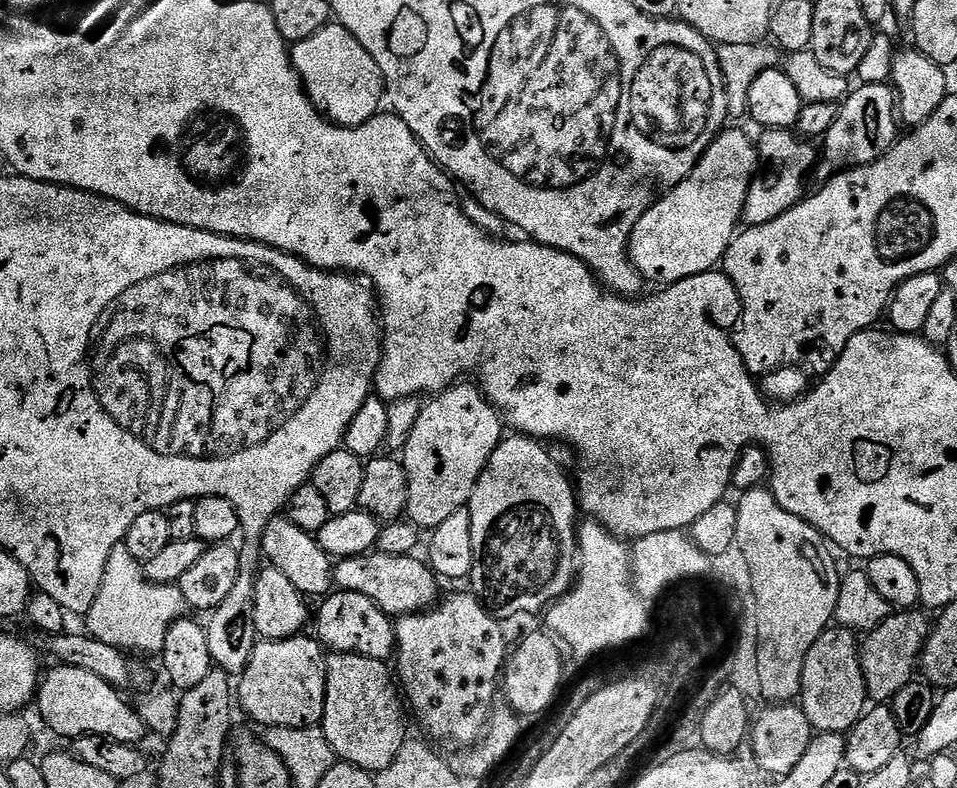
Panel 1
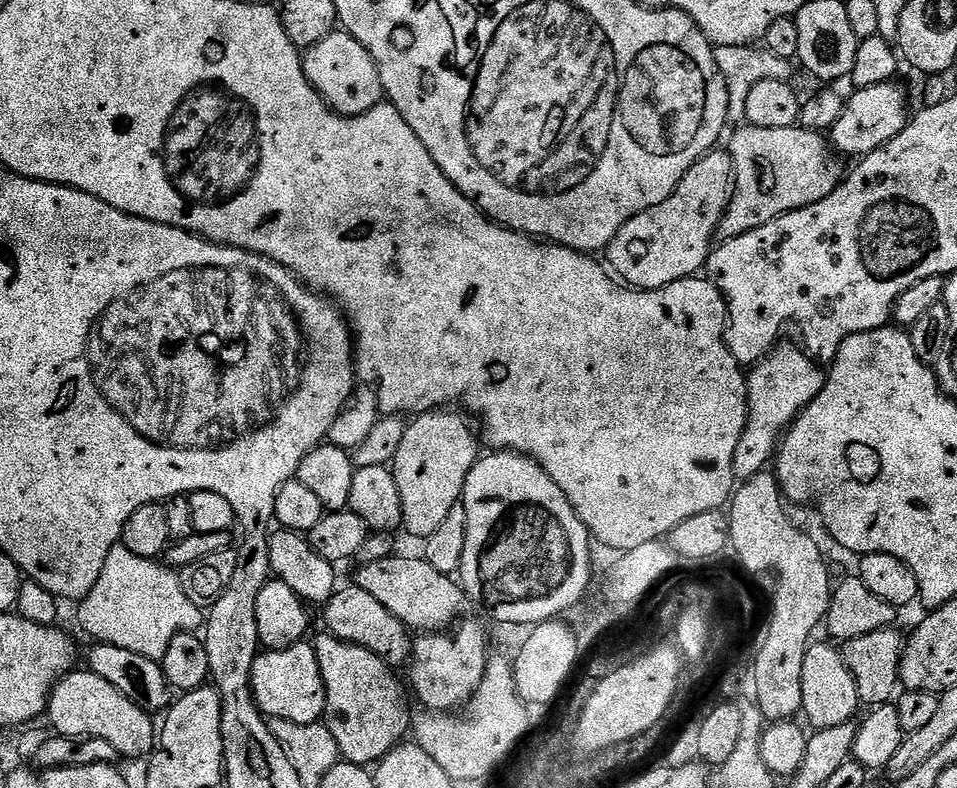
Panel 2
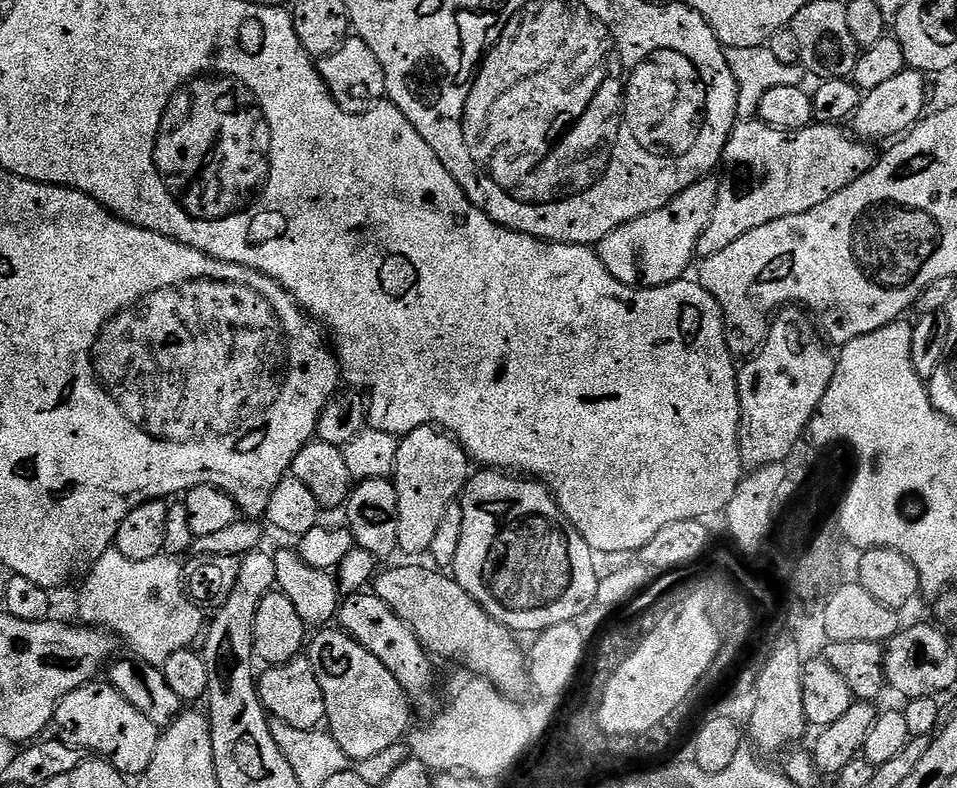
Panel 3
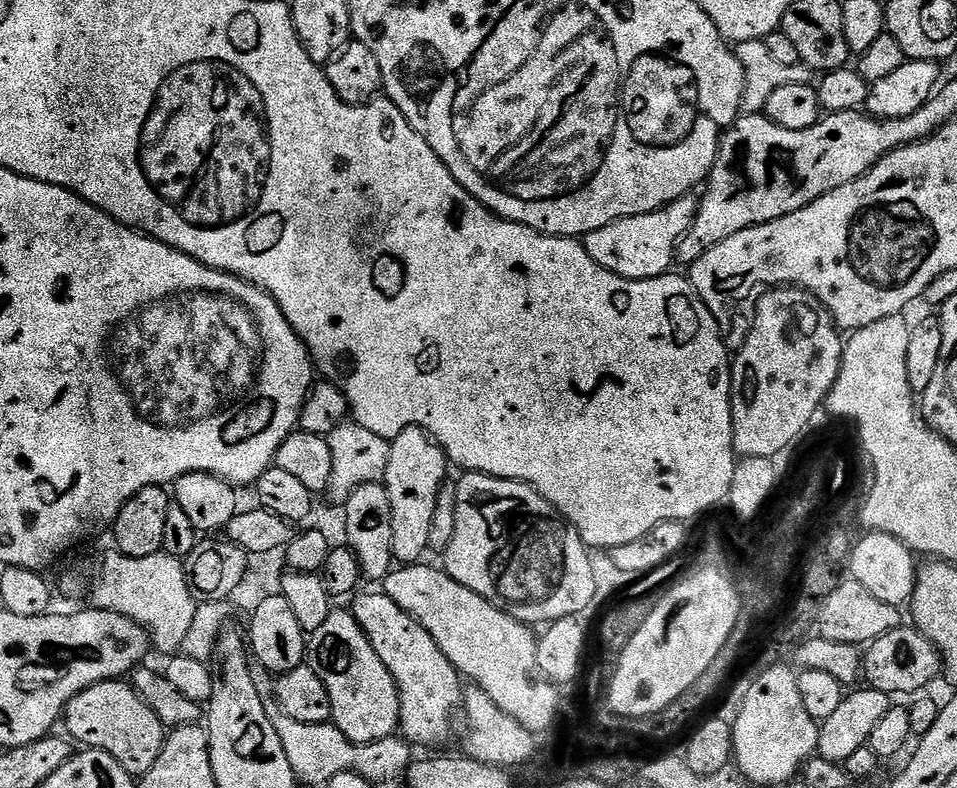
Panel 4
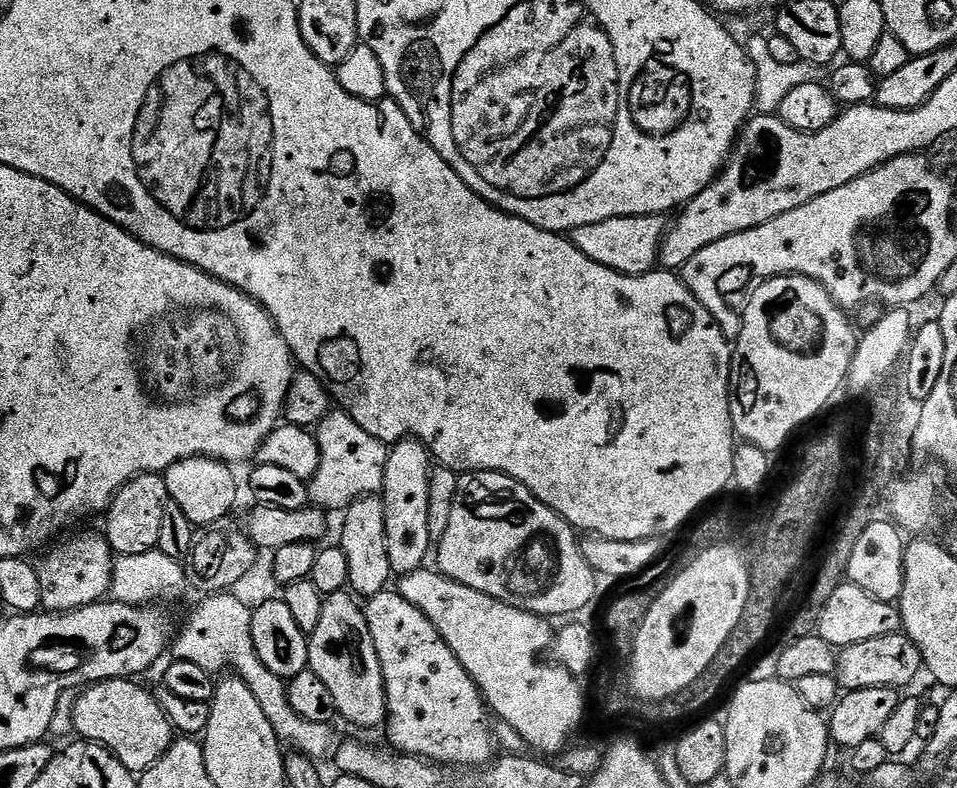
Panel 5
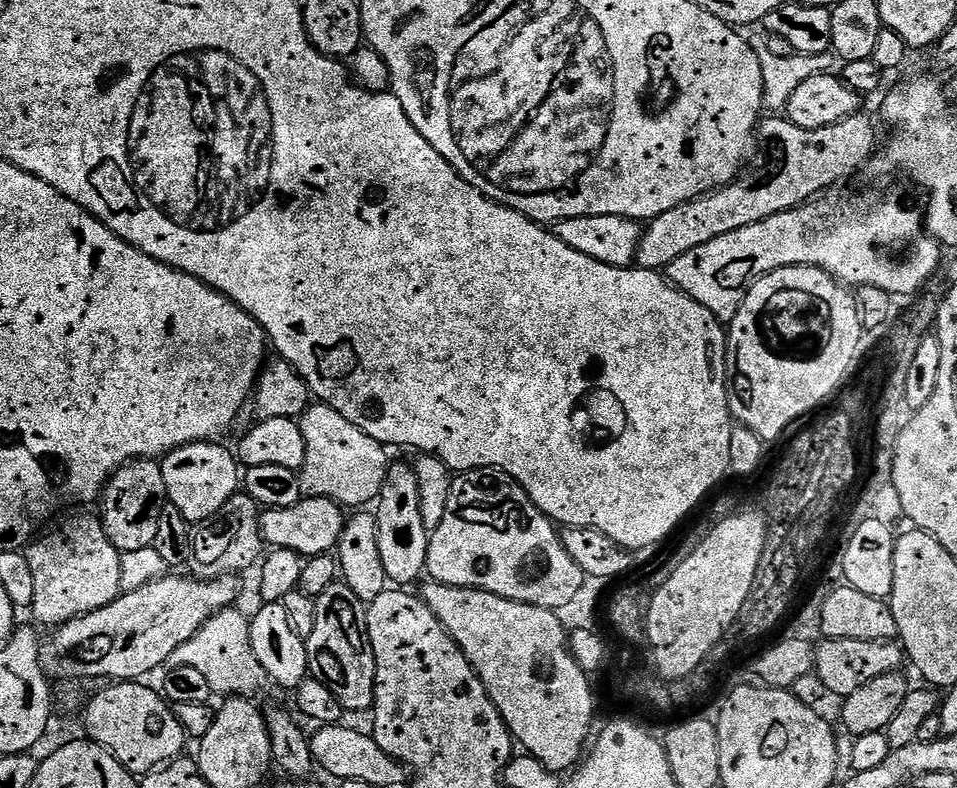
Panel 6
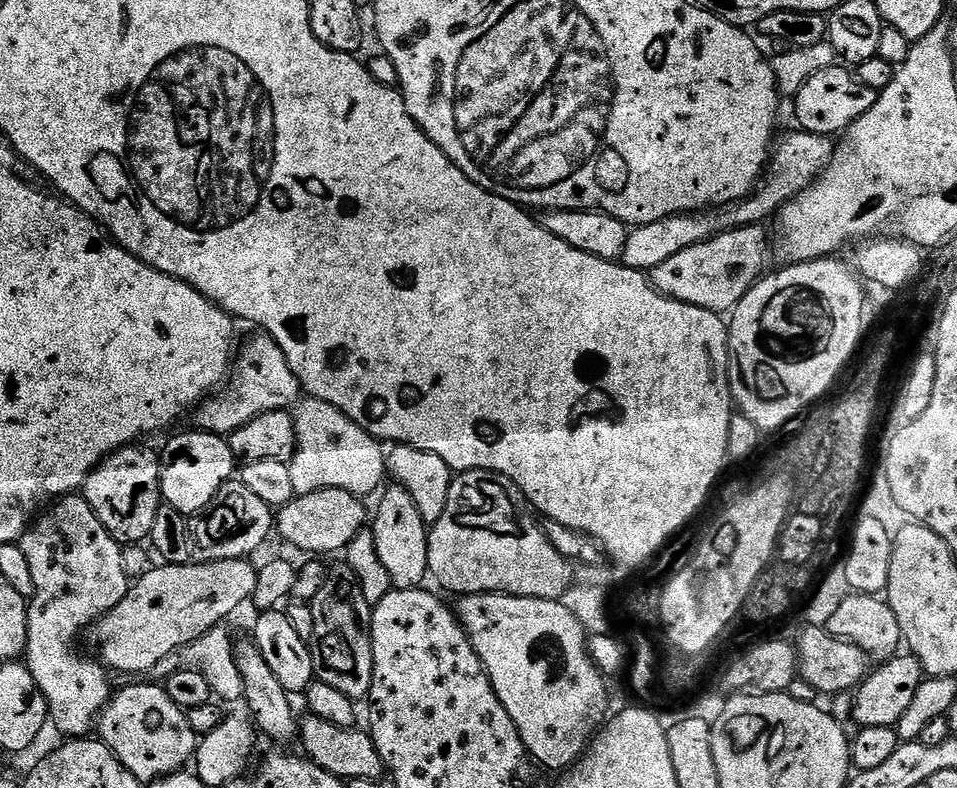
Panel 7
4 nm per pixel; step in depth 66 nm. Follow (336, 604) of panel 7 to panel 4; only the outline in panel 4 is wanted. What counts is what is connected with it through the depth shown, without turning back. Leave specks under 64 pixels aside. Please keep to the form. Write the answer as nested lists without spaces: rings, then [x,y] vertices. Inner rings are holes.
[[[338,610],[331,613],[330,626],[325,626],[311,633],[310,639],[306,644],[306,664],[307,667],[322,678],[326,690],[330,694],[332,703],[331,723],[336,725],[342,734],[352,744],[377,744],[382,738],[397,735],[400,727],[400,691],[382,658],[374,654],[374,646],[366,638],[362,626],[358,626],[355,616],[351,611]]]

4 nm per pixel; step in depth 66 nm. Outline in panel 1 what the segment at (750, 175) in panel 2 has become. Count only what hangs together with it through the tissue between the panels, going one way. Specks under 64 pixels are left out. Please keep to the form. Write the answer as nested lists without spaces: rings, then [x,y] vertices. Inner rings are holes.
[[[776,130],[771,136],[772,140],[764,140],[758,144],[762,167],[752,181],[744,206],[743,223],[753,228],[786,214],[794,205],[805,199],[804,179],[807,178],[812,163],[818,160],[817,153],[816,156],[812,153],[813,145],[798,139],[791,131]]]

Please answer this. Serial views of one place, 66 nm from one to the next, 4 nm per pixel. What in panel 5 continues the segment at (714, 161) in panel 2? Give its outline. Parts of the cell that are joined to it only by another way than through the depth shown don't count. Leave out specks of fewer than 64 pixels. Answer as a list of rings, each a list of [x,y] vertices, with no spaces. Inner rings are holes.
[[[619,216],[606,218],[606,222],[594,222],[590,226],[578,226],[570,233],[572,245],[586,258],[620,272],[623,276],[645,276],[657,267],[660,244],[664,240],[666,220],[658,216]]]

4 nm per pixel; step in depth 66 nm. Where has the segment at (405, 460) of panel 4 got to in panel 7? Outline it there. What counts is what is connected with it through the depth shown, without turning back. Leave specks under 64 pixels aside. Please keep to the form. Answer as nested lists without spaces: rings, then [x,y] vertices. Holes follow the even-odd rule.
[[[399,486],[385,487],[379,497],[380,505],[374,508],[374,519],[370,531],[378,558],[382,566],[386,566],[386,574],[390,574],[393,589],[418,588],[425,582],[428,571],[428,534],[429,525],[425,524],[422,514],[418,514],[418,506],[414,506],[414,498],[405,488]],[[388,488],[388,489],[387,489]],[[384,496],[384,497],[383,497]],[[376,520],[376,521],[375,521]]]

